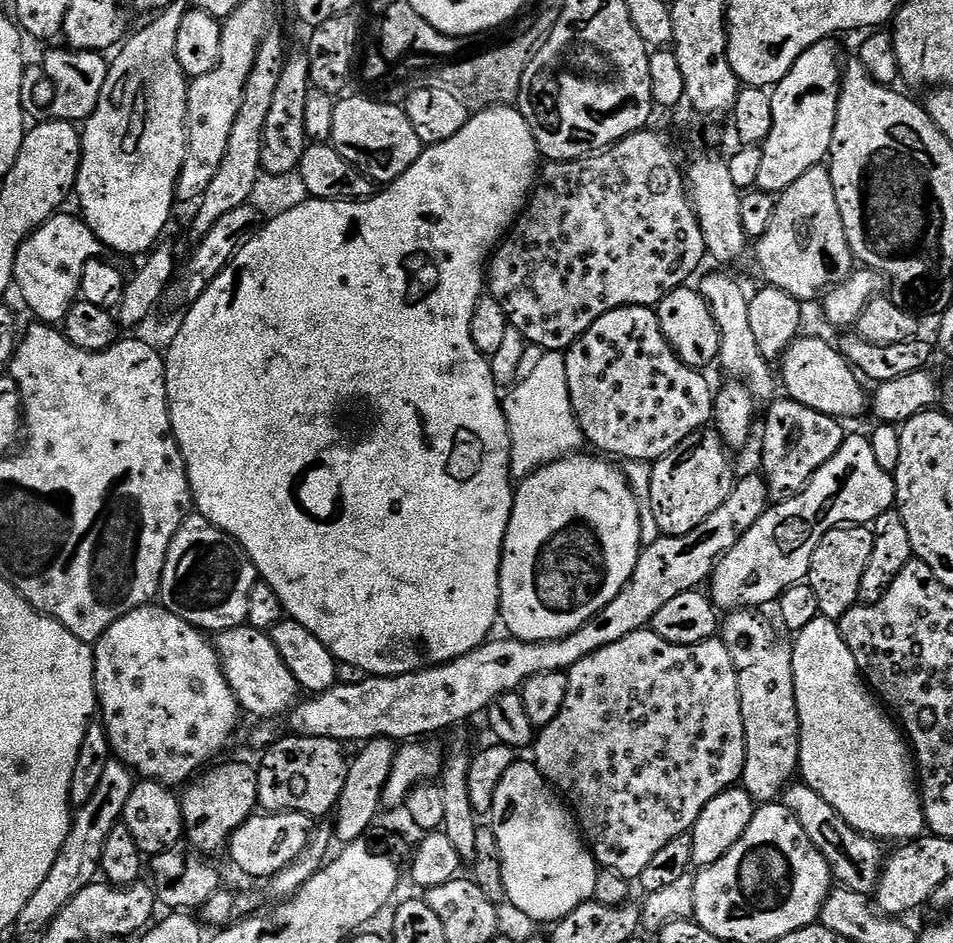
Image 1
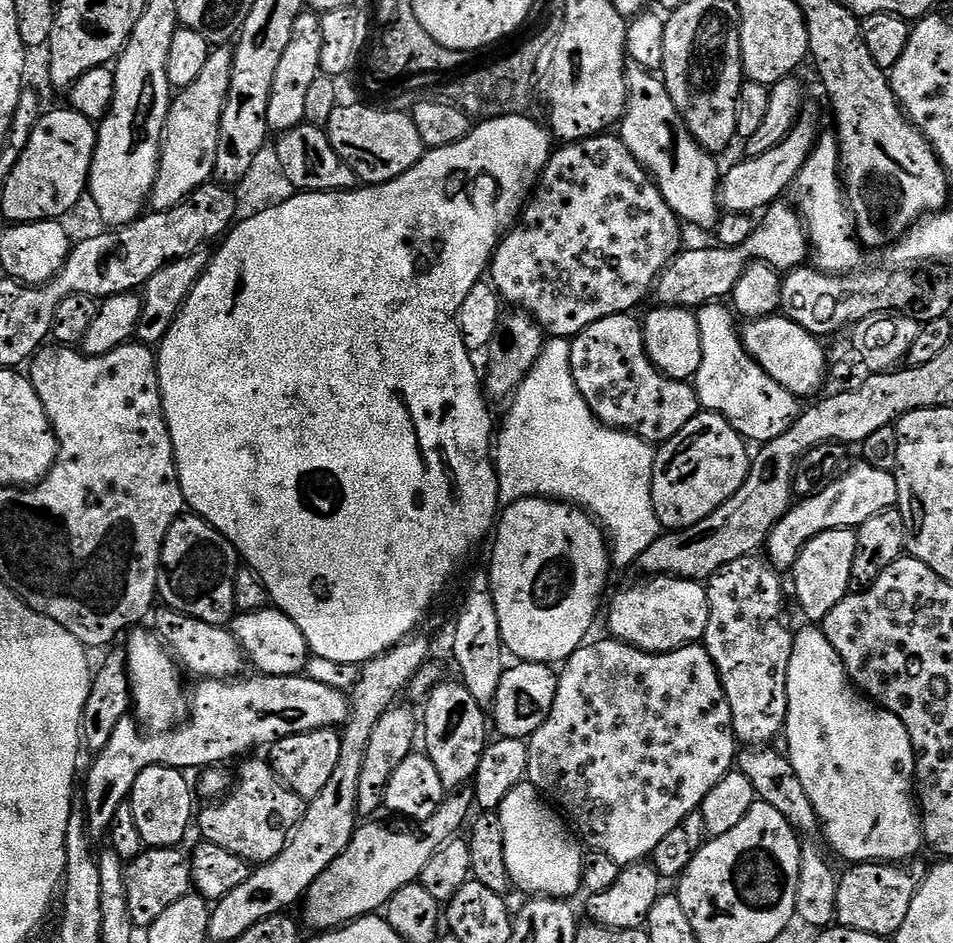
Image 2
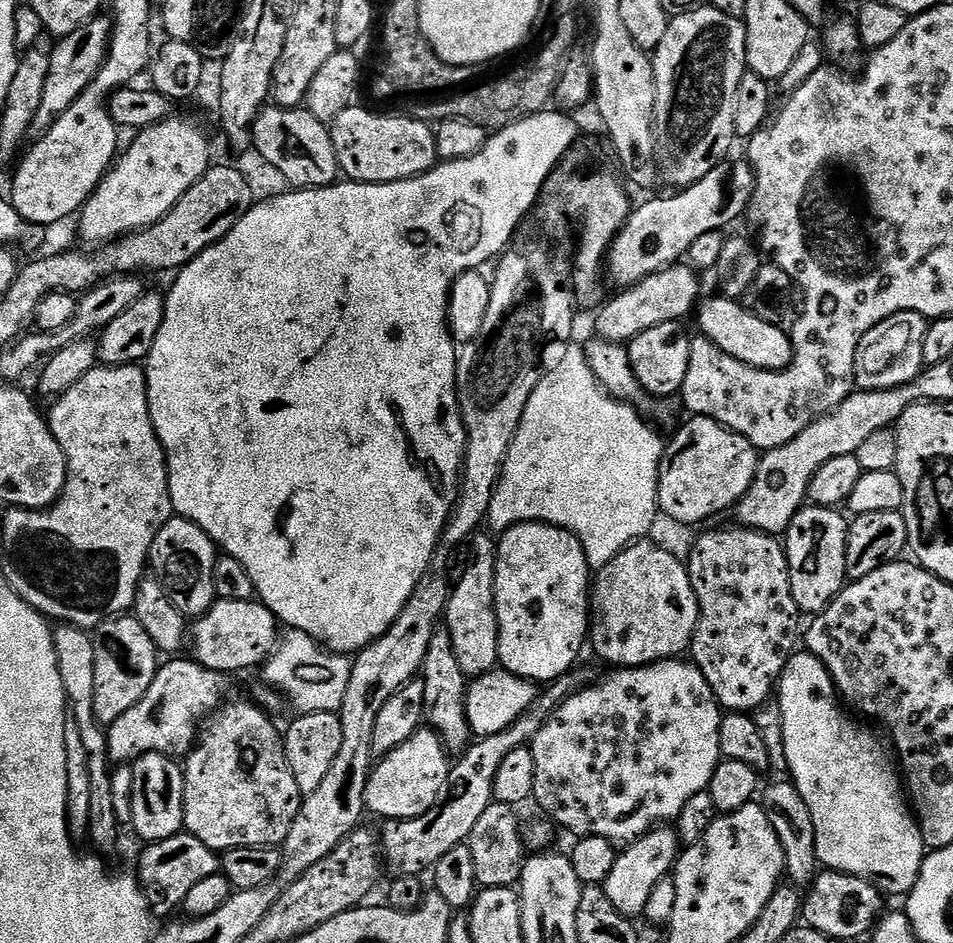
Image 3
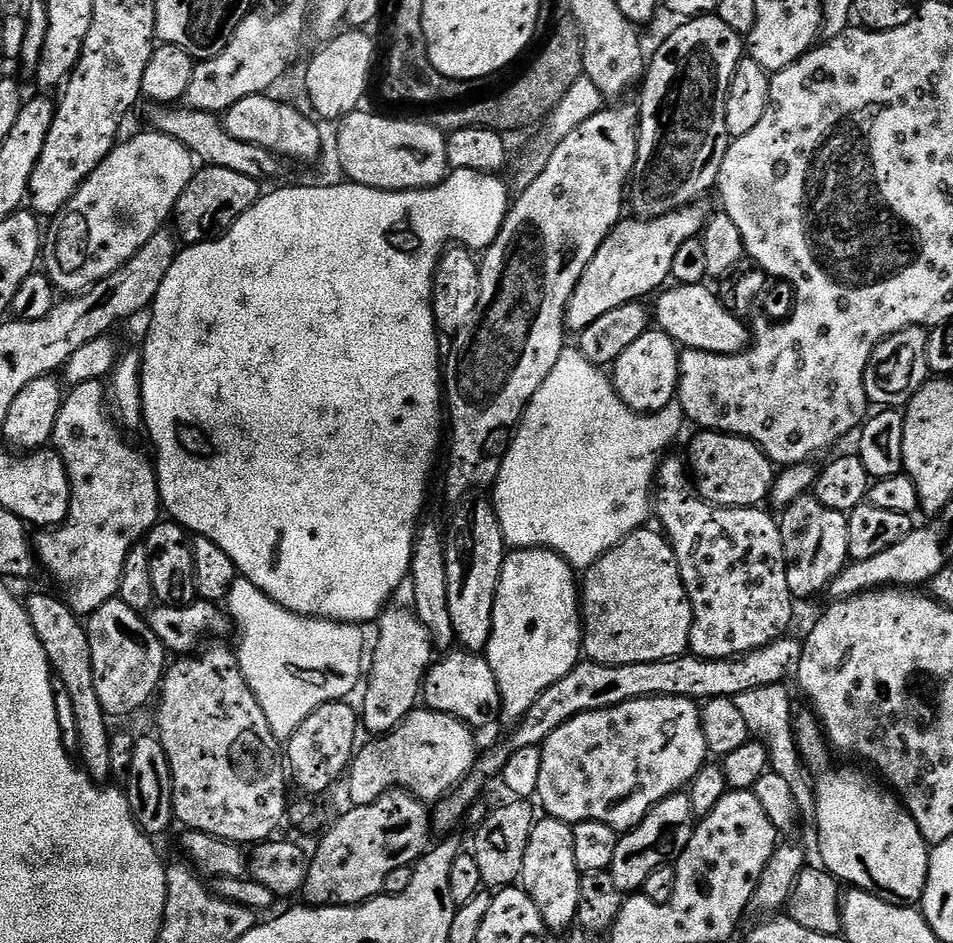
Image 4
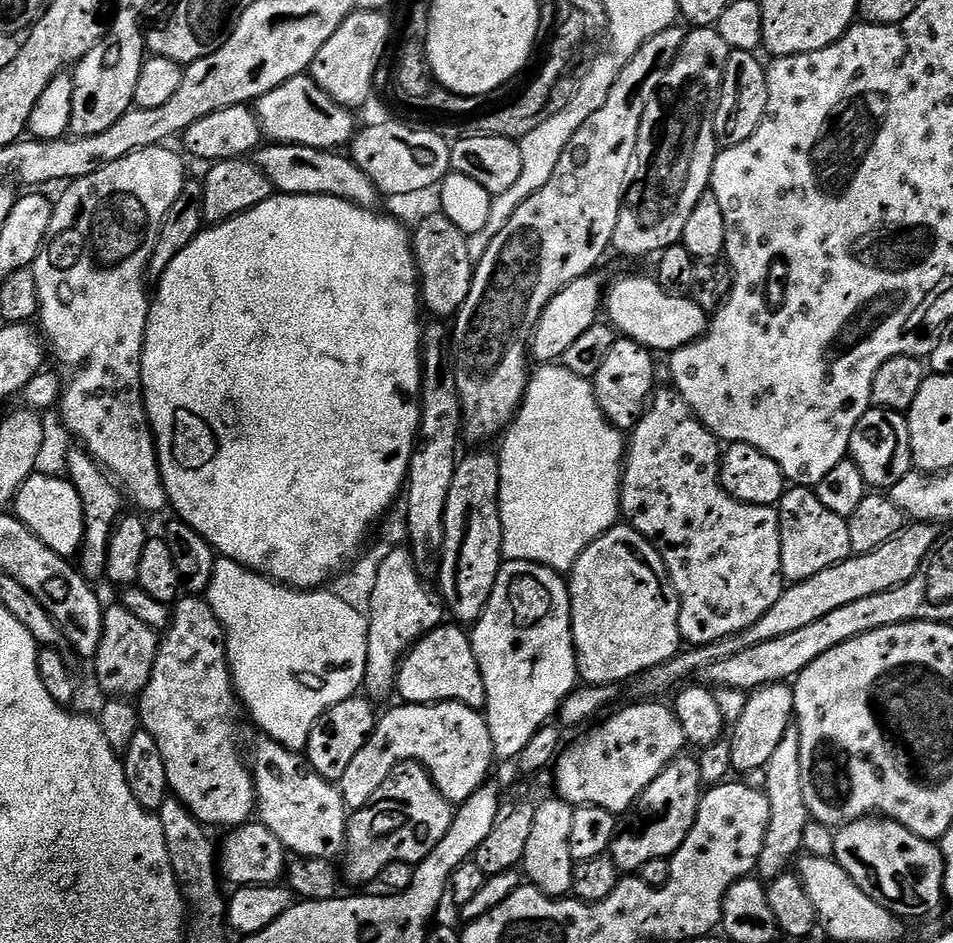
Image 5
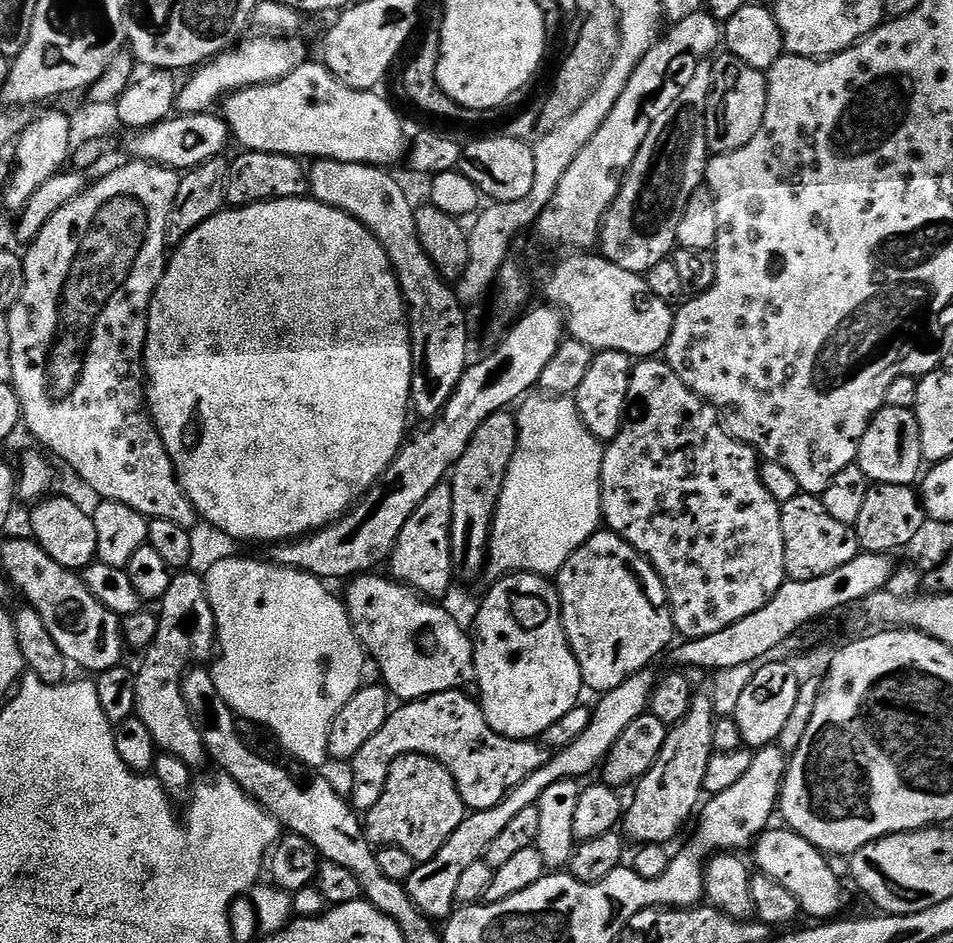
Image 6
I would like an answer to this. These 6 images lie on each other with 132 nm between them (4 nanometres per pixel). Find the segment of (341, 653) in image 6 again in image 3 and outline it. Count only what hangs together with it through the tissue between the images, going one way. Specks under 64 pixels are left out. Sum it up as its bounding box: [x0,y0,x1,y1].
[263,630,352,713]

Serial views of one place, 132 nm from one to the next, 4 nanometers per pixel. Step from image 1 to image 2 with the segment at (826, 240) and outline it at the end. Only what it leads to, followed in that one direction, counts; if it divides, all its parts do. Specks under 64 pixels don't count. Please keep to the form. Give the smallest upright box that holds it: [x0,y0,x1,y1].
[656,202,810,310]

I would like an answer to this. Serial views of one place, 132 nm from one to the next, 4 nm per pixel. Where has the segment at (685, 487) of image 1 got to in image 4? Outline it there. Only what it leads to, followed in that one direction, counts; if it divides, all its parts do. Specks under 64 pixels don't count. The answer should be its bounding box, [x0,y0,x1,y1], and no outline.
[686,430,774,508]

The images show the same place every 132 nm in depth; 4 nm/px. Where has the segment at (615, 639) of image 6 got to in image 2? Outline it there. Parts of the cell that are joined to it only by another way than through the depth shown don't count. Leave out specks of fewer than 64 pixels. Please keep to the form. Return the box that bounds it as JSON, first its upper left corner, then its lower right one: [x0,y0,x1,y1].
[608,576,708,652]

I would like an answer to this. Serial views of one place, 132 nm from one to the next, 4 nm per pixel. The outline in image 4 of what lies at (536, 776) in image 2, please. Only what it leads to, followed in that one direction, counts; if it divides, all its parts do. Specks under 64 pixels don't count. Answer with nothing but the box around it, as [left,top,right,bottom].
[535,696,710,834]

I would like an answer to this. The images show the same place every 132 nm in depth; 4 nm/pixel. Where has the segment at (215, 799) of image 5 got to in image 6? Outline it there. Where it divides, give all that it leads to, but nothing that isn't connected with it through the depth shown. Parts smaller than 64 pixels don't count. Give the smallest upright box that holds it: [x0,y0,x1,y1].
[134,570,218,770]

